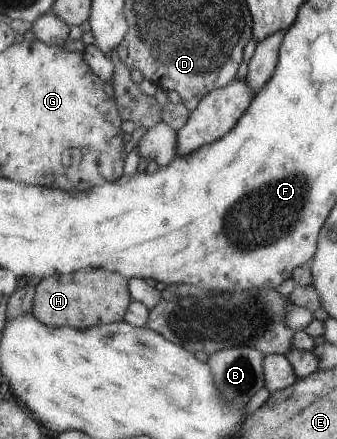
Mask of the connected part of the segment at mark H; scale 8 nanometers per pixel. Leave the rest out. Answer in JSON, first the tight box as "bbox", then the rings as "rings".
{"bbox":[32,269,130,329],"rings":[[[80,269],[70,275],[42,277],[33,290],[32,313],[36,319],[52,327],[84,329],[110,322],[122,322],[130,303],[126,279],[106,269]]]}

